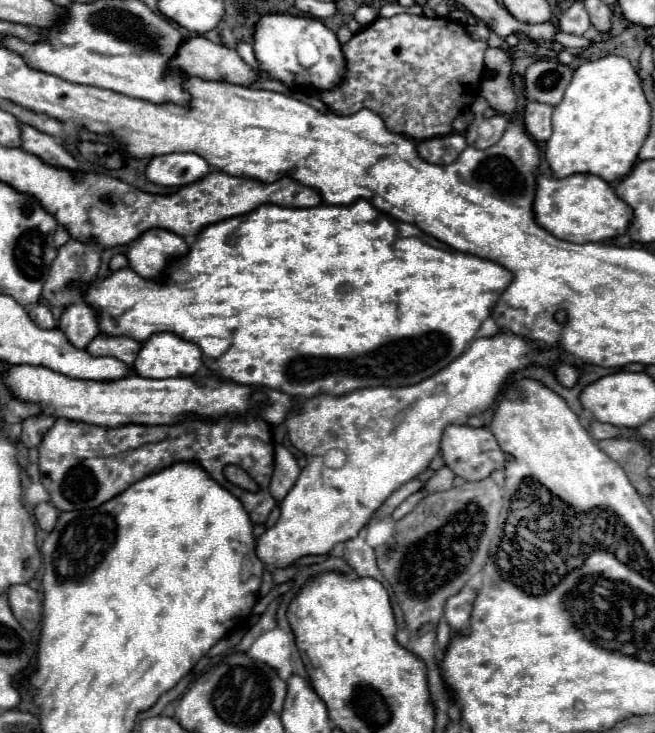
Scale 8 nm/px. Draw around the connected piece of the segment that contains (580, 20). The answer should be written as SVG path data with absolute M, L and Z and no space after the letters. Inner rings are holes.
M575 1L559 19L559 29L563 29L565 33L575 33L575 35L583 35L587 29L591 27L589 23L589 15L587 9L581 1Z

